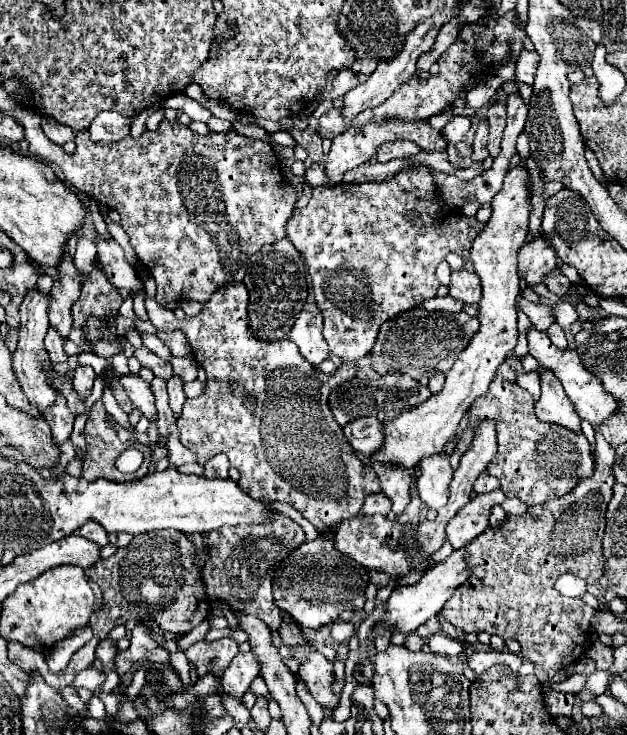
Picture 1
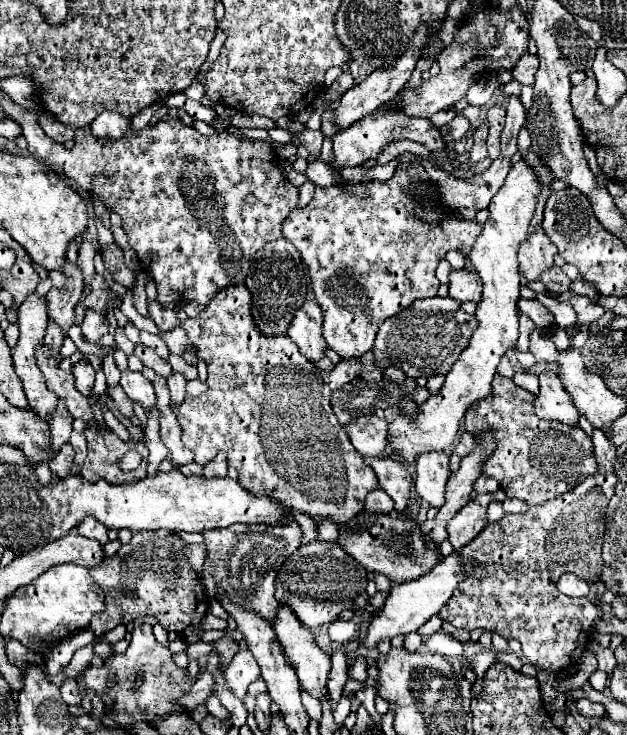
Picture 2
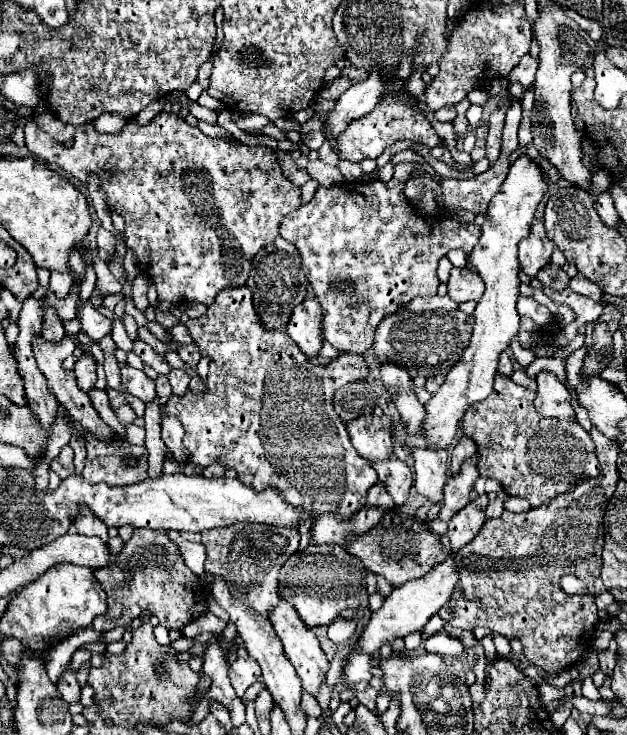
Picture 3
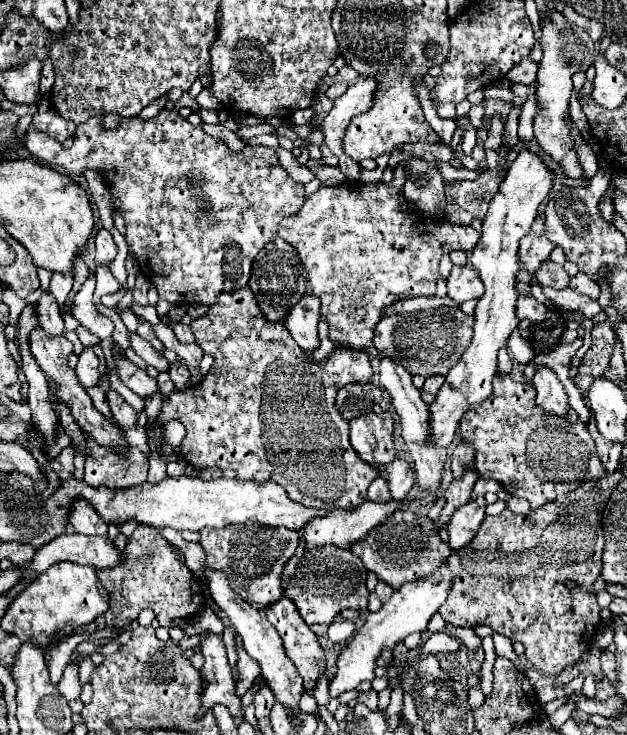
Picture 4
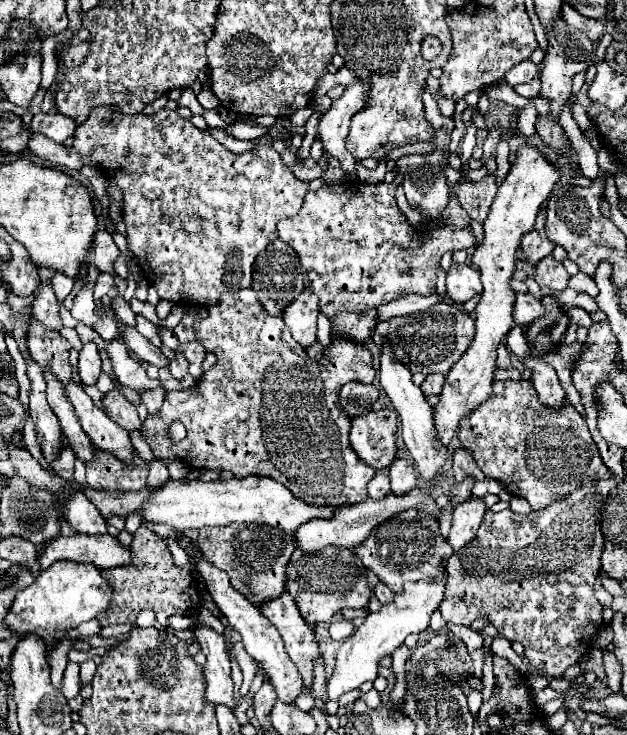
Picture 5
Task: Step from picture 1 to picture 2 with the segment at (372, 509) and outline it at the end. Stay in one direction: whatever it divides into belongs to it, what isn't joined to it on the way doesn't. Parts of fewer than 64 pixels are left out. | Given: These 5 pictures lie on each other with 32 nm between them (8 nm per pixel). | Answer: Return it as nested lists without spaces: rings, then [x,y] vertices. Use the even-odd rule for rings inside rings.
[[[376,488],[366,496],[364,512],[368,514],[390,514],[392,508],[394,508],[394,500],[382,488]]]

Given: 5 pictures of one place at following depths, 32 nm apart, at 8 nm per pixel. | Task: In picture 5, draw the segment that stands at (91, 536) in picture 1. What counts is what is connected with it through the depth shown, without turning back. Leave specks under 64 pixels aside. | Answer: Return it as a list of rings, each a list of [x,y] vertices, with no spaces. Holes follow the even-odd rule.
[[[72,492],[72,496],[58,506],[62,506],[66,522],[70,522],[78,534],[106,534],[106,520],[82,492]]]

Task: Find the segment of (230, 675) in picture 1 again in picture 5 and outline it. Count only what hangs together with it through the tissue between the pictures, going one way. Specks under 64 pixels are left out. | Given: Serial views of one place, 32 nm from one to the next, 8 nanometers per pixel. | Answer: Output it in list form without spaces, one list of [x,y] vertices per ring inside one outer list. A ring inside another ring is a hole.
[[[240,642],[234,644],[234,656],[236,656],[236,662],[238,662],[240,670],[244,672],[244,680],[242,680],[242,686],[240,686],[240,694],[241,696],[246,696],[248,690],[250,690],[252,678],[258,672],[258,664],[248,656],[248,652],[244,652],[244,646]]]

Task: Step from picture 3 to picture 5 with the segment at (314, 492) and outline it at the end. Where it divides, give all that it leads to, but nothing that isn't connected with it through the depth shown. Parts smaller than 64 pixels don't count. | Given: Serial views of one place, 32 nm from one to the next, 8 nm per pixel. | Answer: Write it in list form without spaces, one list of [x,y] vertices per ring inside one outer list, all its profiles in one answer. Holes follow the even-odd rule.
[[[252,288],[222,296],[220,304],[208,308],[208,316],[196,320],[192,328],[206,352],[216,354],[216,364],[202,374],[190,392],[168,392],[160,412],[148,416],[142,424],[142,434],[156,458],[182,460],[194,470],[230,470],[236,478],[272,478],[284,484],[292,496],[306,500],[312,506],[338,508],[368,498],[366,486],[376,470],[362,462],[352,450],[348,440],[350,418],[338,404],[338,392],[346,382],[356,380],[372,384],[374,380],[372,354],[364,344],[334,336],[332,348],[320,360],[312,360],[306,350],[296,344],[284,320],[266,314]],[[176,420],[182,422],[188,432],[178,444],[168,438],[168,426]]]

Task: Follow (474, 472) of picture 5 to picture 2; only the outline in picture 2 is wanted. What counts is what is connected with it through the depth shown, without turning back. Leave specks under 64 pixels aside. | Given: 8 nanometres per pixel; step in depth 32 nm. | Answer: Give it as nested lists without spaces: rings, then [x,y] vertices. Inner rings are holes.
[[[464,432],[464,434],[460,436],[460,442],[456,444],[456,448],[454,448],[452,454],[450,454],[450,468],[452,468],[452,472],[456,472],[456,468],[460,466],[460,460],[462,460],[472,448],[474,448],[474,438],[470,436],[470,432]]]

